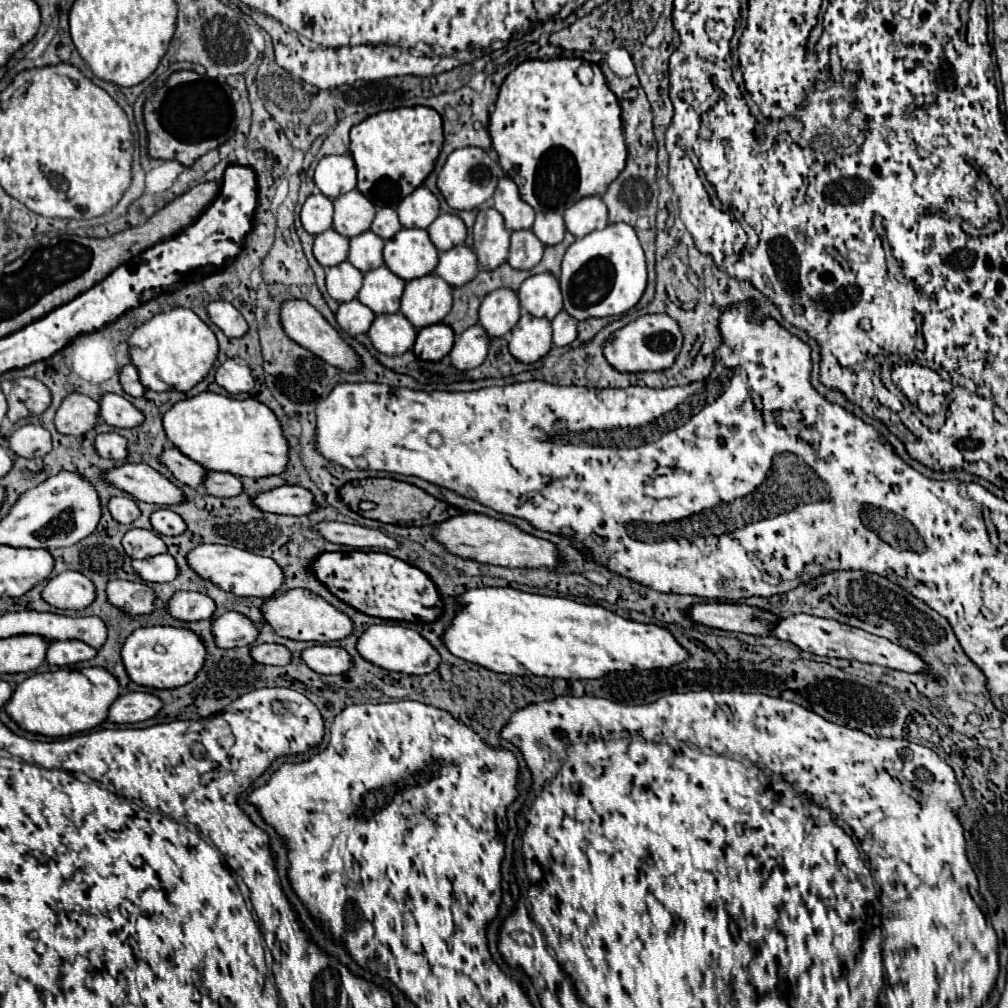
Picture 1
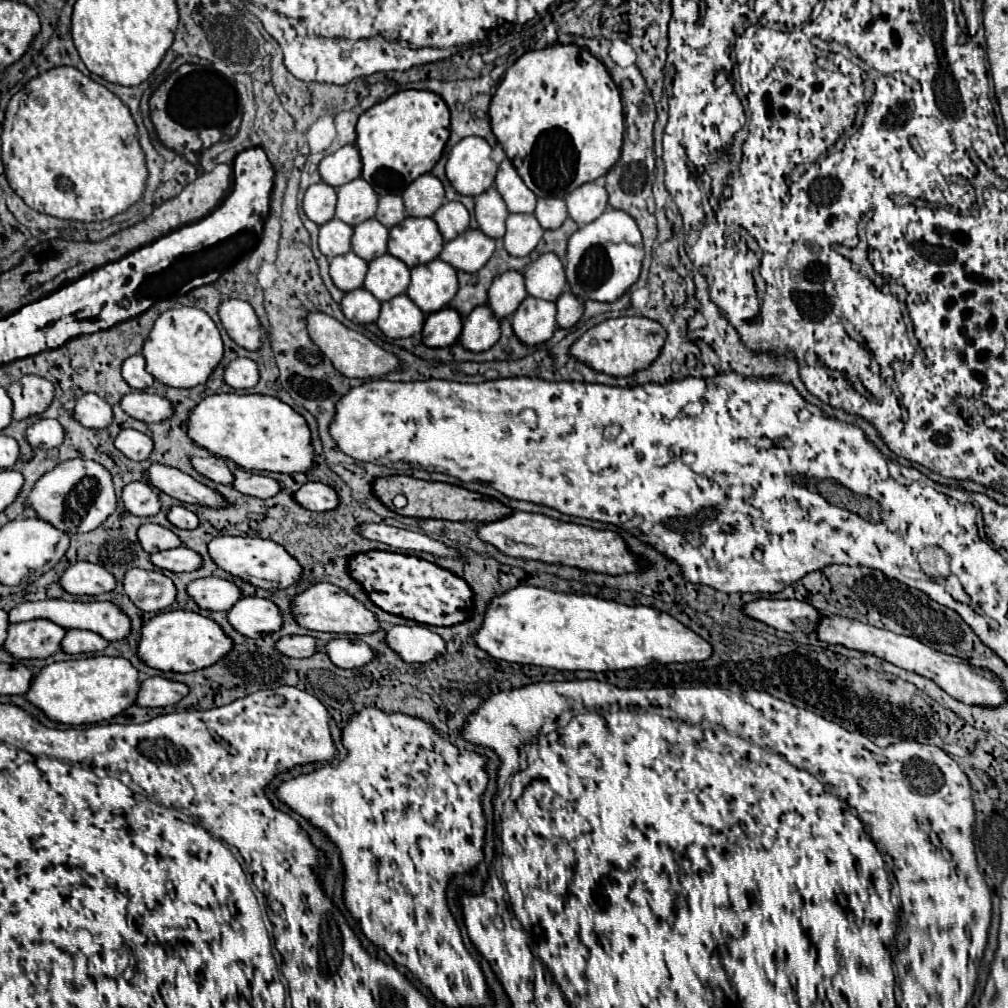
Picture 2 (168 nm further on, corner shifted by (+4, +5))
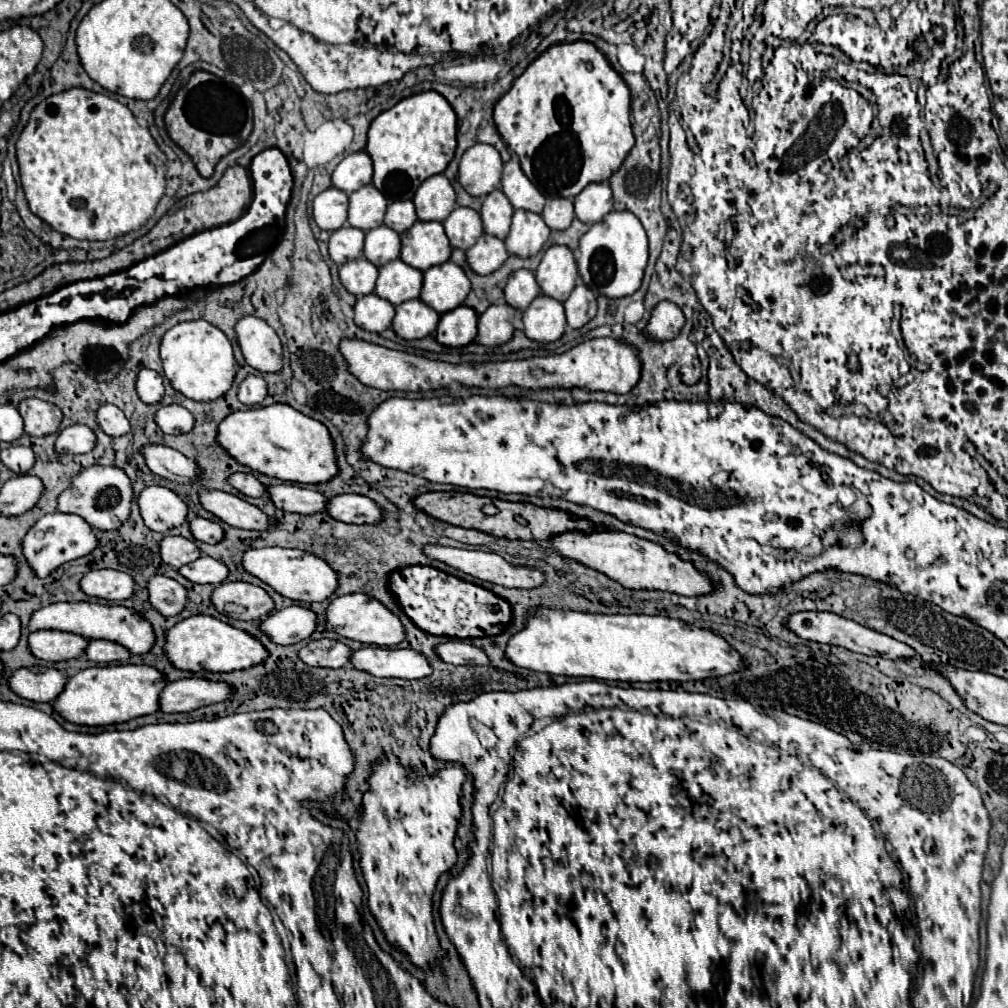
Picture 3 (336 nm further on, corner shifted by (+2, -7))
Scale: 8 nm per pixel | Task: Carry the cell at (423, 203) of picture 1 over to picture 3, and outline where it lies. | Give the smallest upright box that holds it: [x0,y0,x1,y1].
[413,176,455,222]

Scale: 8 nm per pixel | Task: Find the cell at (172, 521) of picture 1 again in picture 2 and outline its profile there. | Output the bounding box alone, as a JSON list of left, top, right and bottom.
[169,506,199,528]

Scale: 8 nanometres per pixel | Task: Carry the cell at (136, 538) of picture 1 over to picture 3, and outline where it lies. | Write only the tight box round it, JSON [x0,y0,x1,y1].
[159,536,201,568]

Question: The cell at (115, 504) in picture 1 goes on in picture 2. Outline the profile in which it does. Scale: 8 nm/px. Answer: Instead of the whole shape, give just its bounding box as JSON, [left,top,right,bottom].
[121,480,161,516]

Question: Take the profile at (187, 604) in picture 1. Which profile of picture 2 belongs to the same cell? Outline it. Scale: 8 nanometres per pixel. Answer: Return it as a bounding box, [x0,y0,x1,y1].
[187,576,243,610]

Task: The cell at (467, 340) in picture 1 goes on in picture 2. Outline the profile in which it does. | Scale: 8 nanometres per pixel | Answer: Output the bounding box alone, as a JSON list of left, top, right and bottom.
[459,304,501,352]

